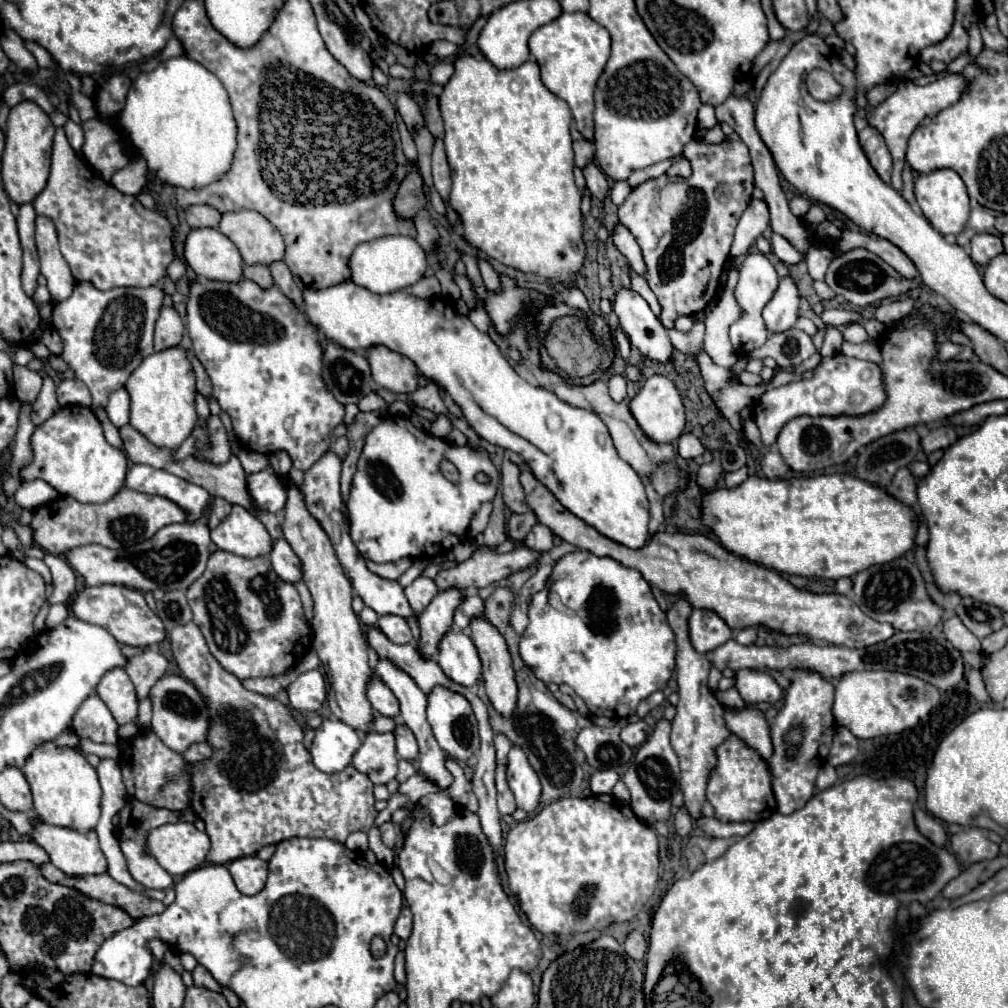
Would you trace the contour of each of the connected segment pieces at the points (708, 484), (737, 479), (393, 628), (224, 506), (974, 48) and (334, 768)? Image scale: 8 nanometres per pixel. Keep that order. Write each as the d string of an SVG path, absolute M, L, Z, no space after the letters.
M714 460L710 464L704 464L700 466L698 470L698 484L704 488L704 490L712 490L718 482L718 478L722 476L722 466L720 466L720 460Z
M746 466L740 468L740 470L736 470L736 472L724 474L724 480L726 480L726 486L728 486L728 488L736 488L736 486L742 484L746 478L748 478L748 468L746 468Z
M386 614L386 616L380 616L378 620L378 628L394 642L394 644L412 644L412 632L406 624L406 620L402 616L392 616L392 614Z
M214 498L212 512L210 512L210 528L216 528L230 514L230 508L232 506L224 498Z
M972 24L968 28L968 52L970 52L970 56L980 54L982 46L984 44L982 44L982 38L980 38L980 28L978 28L978 24Z
M326 718L316 730L310 754L318 770L332 774L344 770L358 748L360 738L354 728L338 718Z

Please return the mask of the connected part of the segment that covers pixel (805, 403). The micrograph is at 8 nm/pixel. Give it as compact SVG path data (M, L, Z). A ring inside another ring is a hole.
M832 356L824 358L822 366L816 368L814 378L810 380L798 380L790 382L778 388L766 390L752 406L752 418L758 424L758 430L762 434L764 446L772 446L776 442L776 436L780 428L802 414L808 416L838 416L838 414L868 414L876 408L880 408L886 400L884 388L882 388L882 372L880 366L868 360L848 358L848 356Z

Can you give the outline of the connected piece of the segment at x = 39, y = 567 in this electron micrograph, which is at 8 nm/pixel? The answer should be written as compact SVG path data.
M26 558L24 564L26 564L30 570L42 574L42 578L44 578L46 582L52 582L52 578L50 578L50 570L48 570L48 566L46 566L42 560L38 560L38 558Z

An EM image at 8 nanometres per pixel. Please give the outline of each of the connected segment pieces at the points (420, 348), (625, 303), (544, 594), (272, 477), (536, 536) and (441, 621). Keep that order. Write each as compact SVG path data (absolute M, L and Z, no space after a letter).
M348 280L324 290L306 288L304 300L306 300L306 316L310 318L310 322L316 324L318 330L324 332L324 336L334 340L336 344L348 350L356 348L366 350L370 346L384 344L390 350L414 360L414 364L426 378L434 380L454 398L454 402L462 408L468 424L476 430L480 438L504 450L518 452L530 466L536 480L540 480L556 496L556 500L574 516L582 518L586 524L594 526L600 534L608 536L610 540L622 546L642 548L646 544L648 498L644 492L644 484L640 482L632 466L618 456L608 426L602 422L602 418L590 410L570 406L568 402L560 400L554 392L546 388L536 388L528 384L524 378L520 378L508 364L508 360L500 354L492 338L488 334L478 332L466 316L456 314L456 310L450 304L446 304L446 298L424 300L408 296L404 292L380 296Z
M620 290L612 308L620 320L620 328L630 338L630 344L642 352L642 356L658 362L668 362L672 358L674 346L666 334L666 328L652 314L640 294L634 290Z
M576 550L576 552L570 552L570 554L562 556L554 564L554 568L552 568L552 576L548 580L548 586L544 590L540 590L538 594L534 594L530 610L528 610L528 618L530 618L530 624L524 630L522 640L520 640L520 656L522 656L524 664L536 674L536 678L540 678L546 684L554 682L554 684L568 684L568 686L572 686L572 690L586 702L586 706L590 708L590 712L594 716L608 716L612 720L620 720L620 718L632 716L636 712L638 702L648 698L656 690L664 690L668 680L670 680L670 676L672 676L676 642L674 642L674 634L672 634L672 630L670 630L670 626L666 622L666 614L662 614L658 602L652 596L650 584L644 580L644 576L638 570L634 570L634 568L622 566L614 558L608 558L608 556L600 558L600 556L596 556L592 552L586 552L586 550Z
M260 470L260 472L248 474L246 482L252 498L262 510L268 510L272 514L280 514L284 510L288 492L278 474L274 474L272 470Z
M536 524L536 526L532 528L532 532L526 536L524 546L526 546L526 548L532 548L534 552L544 554L544 552L548 552L548 550L554 546L554 544L552 544L552 532L550 532L546 526Z
M450 588L446 592L440 592L434 596L434 600L426 606L422 614L418 614L420 622L420 642L416 648L420 648L420 654L428 660L438 652L438 640L442 634L446 634L452 626L452 614L456 606L462 600L462 592L456 588Z

